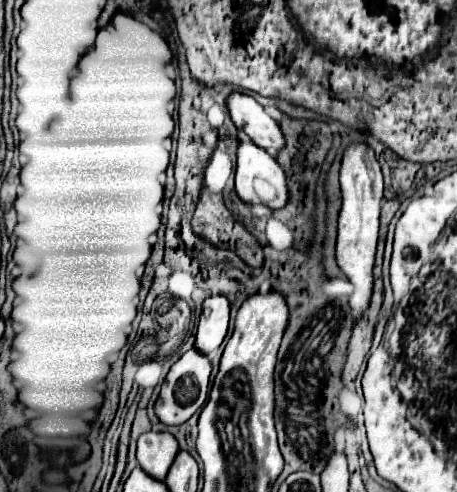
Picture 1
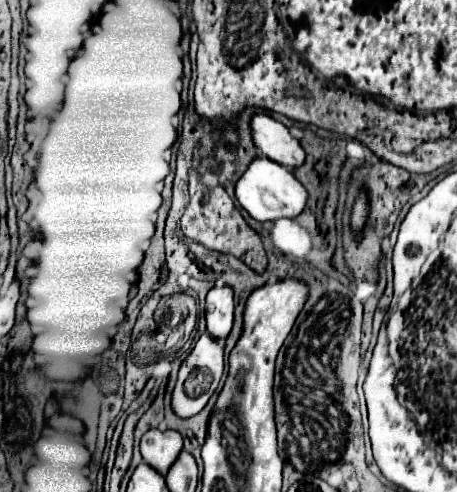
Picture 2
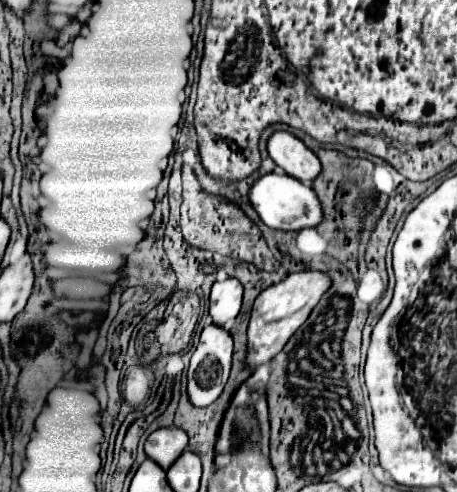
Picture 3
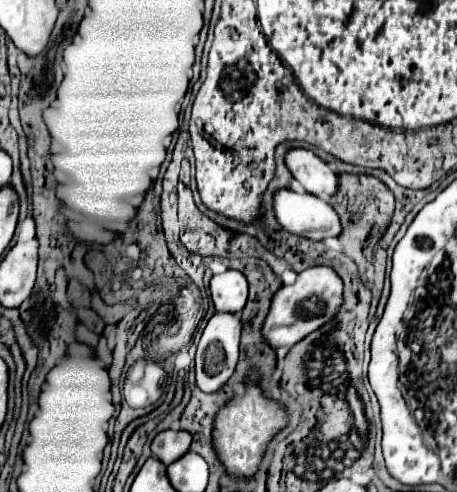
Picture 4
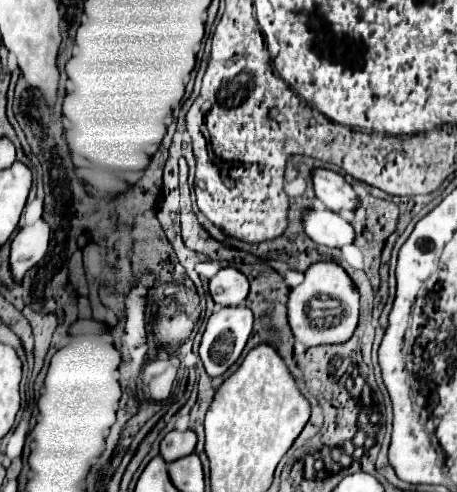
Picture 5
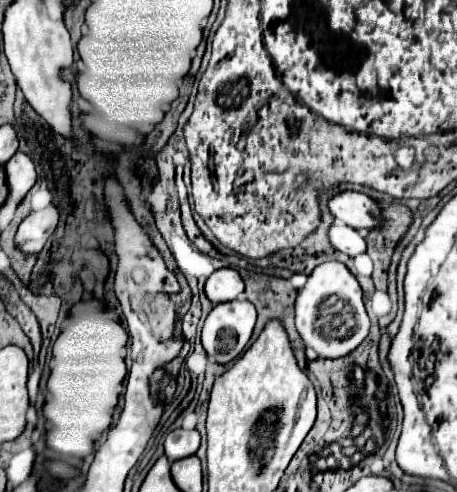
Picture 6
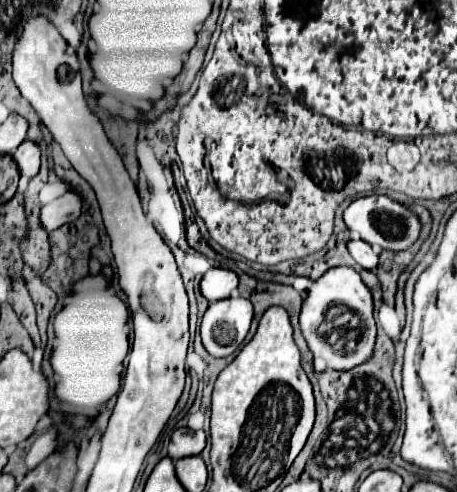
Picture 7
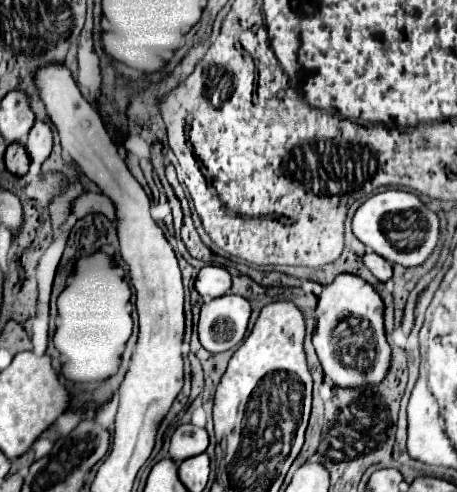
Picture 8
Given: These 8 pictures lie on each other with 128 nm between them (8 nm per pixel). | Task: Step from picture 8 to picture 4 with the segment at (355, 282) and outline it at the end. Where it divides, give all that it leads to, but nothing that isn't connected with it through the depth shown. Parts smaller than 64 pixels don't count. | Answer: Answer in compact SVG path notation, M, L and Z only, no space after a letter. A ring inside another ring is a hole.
M312 266L298 274L296 282L290 286L282 286L280 292L272 298L272 308L268 314L268 320L264 322L264 338L274 348L292 348L300 340L304 340L308 334L320 330L328 322L332 322L340 306L344 302L344 282L340 276L336 276L336 270L330 266Z

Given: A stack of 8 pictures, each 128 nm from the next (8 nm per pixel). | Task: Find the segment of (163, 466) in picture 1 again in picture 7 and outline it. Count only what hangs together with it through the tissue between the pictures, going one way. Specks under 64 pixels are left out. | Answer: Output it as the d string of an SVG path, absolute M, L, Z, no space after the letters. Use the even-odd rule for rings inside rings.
M178 428L168 444L168 456L172 460L180 460L186 456L196 456L206 446L206 434L204 430L190 430L190 428Z

